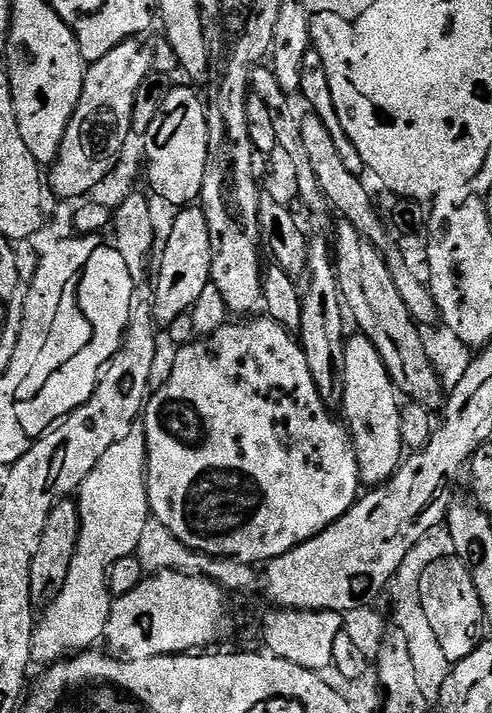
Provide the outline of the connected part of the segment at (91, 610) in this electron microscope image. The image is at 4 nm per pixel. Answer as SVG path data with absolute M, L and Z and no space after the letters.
M133 430L117 438L98 458L94 470L82 482L78 493L80 512L80 533L74 550L70 572L66 577L61 592L54 598L52 604L39 613L32 630L32 658L40 666L51 666L57 660L77 655L97 647L96 643L104 640L106 622L110 618L112 601L114 599L108 587L108 574L112 571L114 562L133 555L138 546L138 538L142 538L142 530L150 519L148 507L148 451L144 441L144 433Z

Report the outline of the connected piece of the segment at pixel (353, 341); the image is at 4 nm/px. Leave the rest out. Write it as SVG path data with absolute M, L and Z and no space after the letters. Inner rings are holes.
M363 334L355 335L349 335L344 342L342 420L352 438L361 485L379 486L385 484L400 469L406 452L400 426L402 408L401 405L396 405L398 393L378 350Z

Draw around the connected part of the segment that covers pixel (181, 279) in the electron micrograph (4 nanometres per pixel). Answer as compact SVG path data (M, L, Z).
M181 207L174 218L173 230L170 231L169 241L165 244L165 252L158 257L160 269L156 272L156 289L152 292L152 304L150 303L153 321L161 329L167 330L174 318L191 313L194 302L198 302L202 290L206 290L212 279L211 261L212 247L203 208Z

